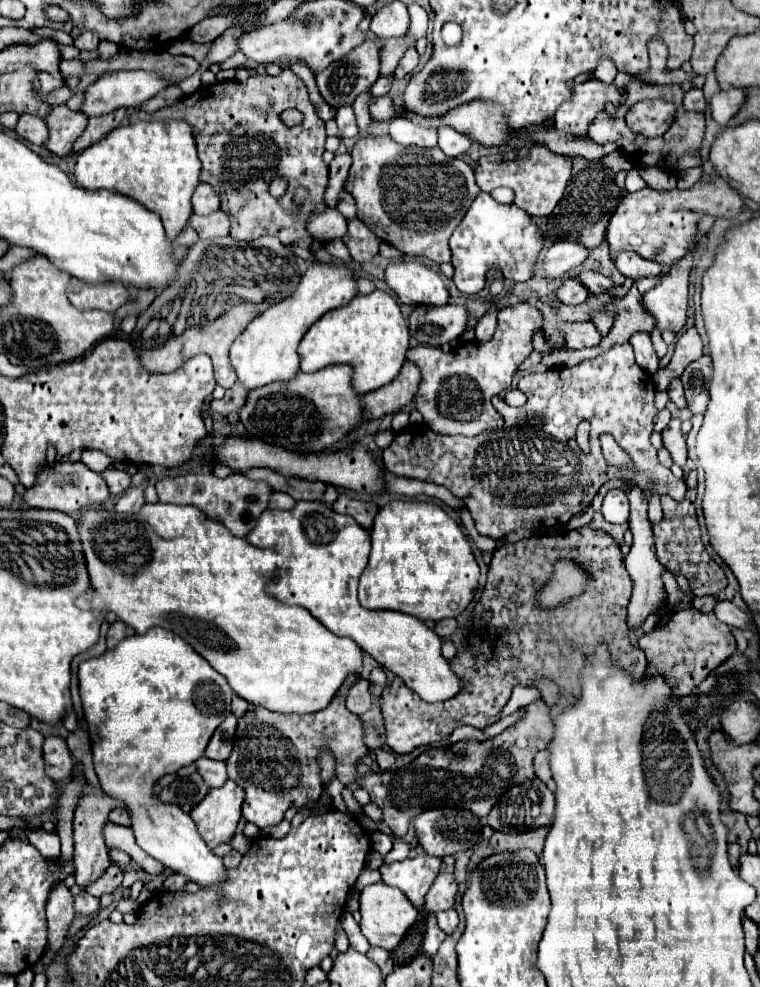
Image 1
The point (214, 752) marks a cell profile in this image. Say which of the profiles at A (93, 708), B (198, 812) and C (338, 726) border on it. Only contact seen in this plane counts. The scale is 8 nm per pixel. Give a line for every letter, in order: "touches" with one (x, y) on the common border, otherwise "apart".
A: touches (214, 732)
B: apart
C: touches (233, 739)

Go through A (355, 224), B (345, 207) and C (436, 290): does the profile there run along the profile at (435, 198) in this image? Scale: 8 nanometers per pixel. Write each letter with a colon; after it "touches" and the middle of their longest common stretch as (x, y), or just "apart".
A: touches (369, 228)
B: touches (353, 198)
C: touches (422, 259)

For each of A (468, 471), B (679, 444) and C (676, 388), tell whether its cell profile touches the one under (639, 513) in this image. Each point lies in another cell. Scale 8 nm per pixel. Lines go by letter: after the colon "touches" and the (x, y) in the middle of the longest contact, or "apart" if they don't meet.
A: touches (640, 489)
B: apart
C: apart

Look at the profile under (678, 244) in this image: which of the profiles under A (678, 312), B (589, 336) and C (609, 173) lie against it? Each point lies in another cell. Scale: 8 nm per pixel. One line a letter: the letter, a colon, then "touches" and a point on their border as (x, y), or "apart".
A: touches (677, 261)
B: apart
C: touches (612, 214)

